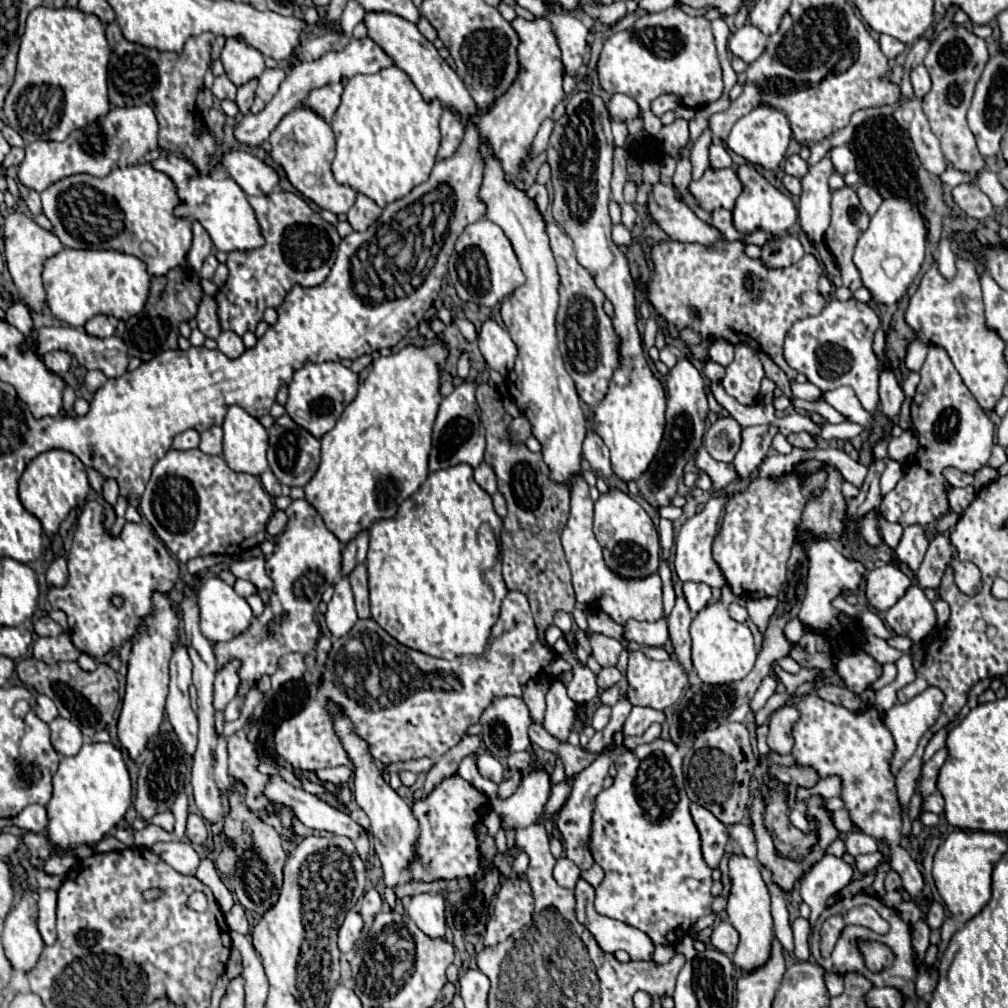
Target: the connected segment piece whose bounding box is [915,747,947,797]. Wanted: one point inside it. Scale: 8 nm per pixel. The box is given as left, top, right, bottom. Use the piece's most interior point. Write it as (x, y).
(928, 779)

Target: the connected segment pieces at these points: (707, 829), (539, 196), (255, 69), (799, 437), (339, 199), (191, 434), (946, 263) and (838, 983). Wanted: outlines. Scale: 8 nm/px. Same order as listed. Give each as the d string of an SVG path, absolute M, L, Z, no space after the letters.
M691 803L691 817L701 833L701 849L705 863L709 867L717 867L729 839L725 825L719 819L713 819L713 815L709 815L709 811L705 811L705 807L697 803Z
M533 183L533 185L527 189L527 195L539 205L541 213L545 213L545 207L549 205L549 193L547 193L545 185L541 185L541 183Z
M227 39L221 51L221 63L225 67L225 75L237 87L241 87L241 83L247 83L249 79L257 79L265 69L263 55L253 47L247 47L239 39Z
M791 433L787 435L787 441L793 445L793 447L815 447L815 439L809 435L809 433Z
M299 103L279 121L269 137L269 145L269 157L283 167L289 183L315 205L341 215L347 213L355 203L357 193L351 187L339 185L331 173L331 161L335 157L335 137L329 123L321 119L321 115L317 115L313 109L307 109L303 103Z
M193 429L179 433L173 439L173 449L177 449L177 451L189 451L189 449L195 449L197 445L199 445L199 433L193 431Z
M941 239L939 243L939 251L937 251L937 265L939 265L939 271L951 279L955 275L955 255L951 251L951 243L947 239Z
M827 973L827 989L829 989L831 997L841 995L843 993L843 977L837 973Z

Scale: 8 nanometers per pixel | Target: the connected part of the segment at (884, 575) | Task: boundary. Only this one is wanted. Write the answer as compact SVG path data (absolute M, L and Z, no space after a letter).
M883 565L865 573L865 597L871 609L883 613L893 607L911 585L911 579L895 565Z

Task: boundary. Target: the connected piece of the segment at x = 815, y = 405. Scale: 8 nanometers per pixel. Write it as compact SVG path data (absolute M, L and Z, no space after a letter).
M794 398L794 400L792 401L792 405L795 408L804 409L806 411L814 411L825 418L826 421L831 424L838 424L846 421L845 418L838 411L833 409L833 407L825 402L808 402L805 400Z

